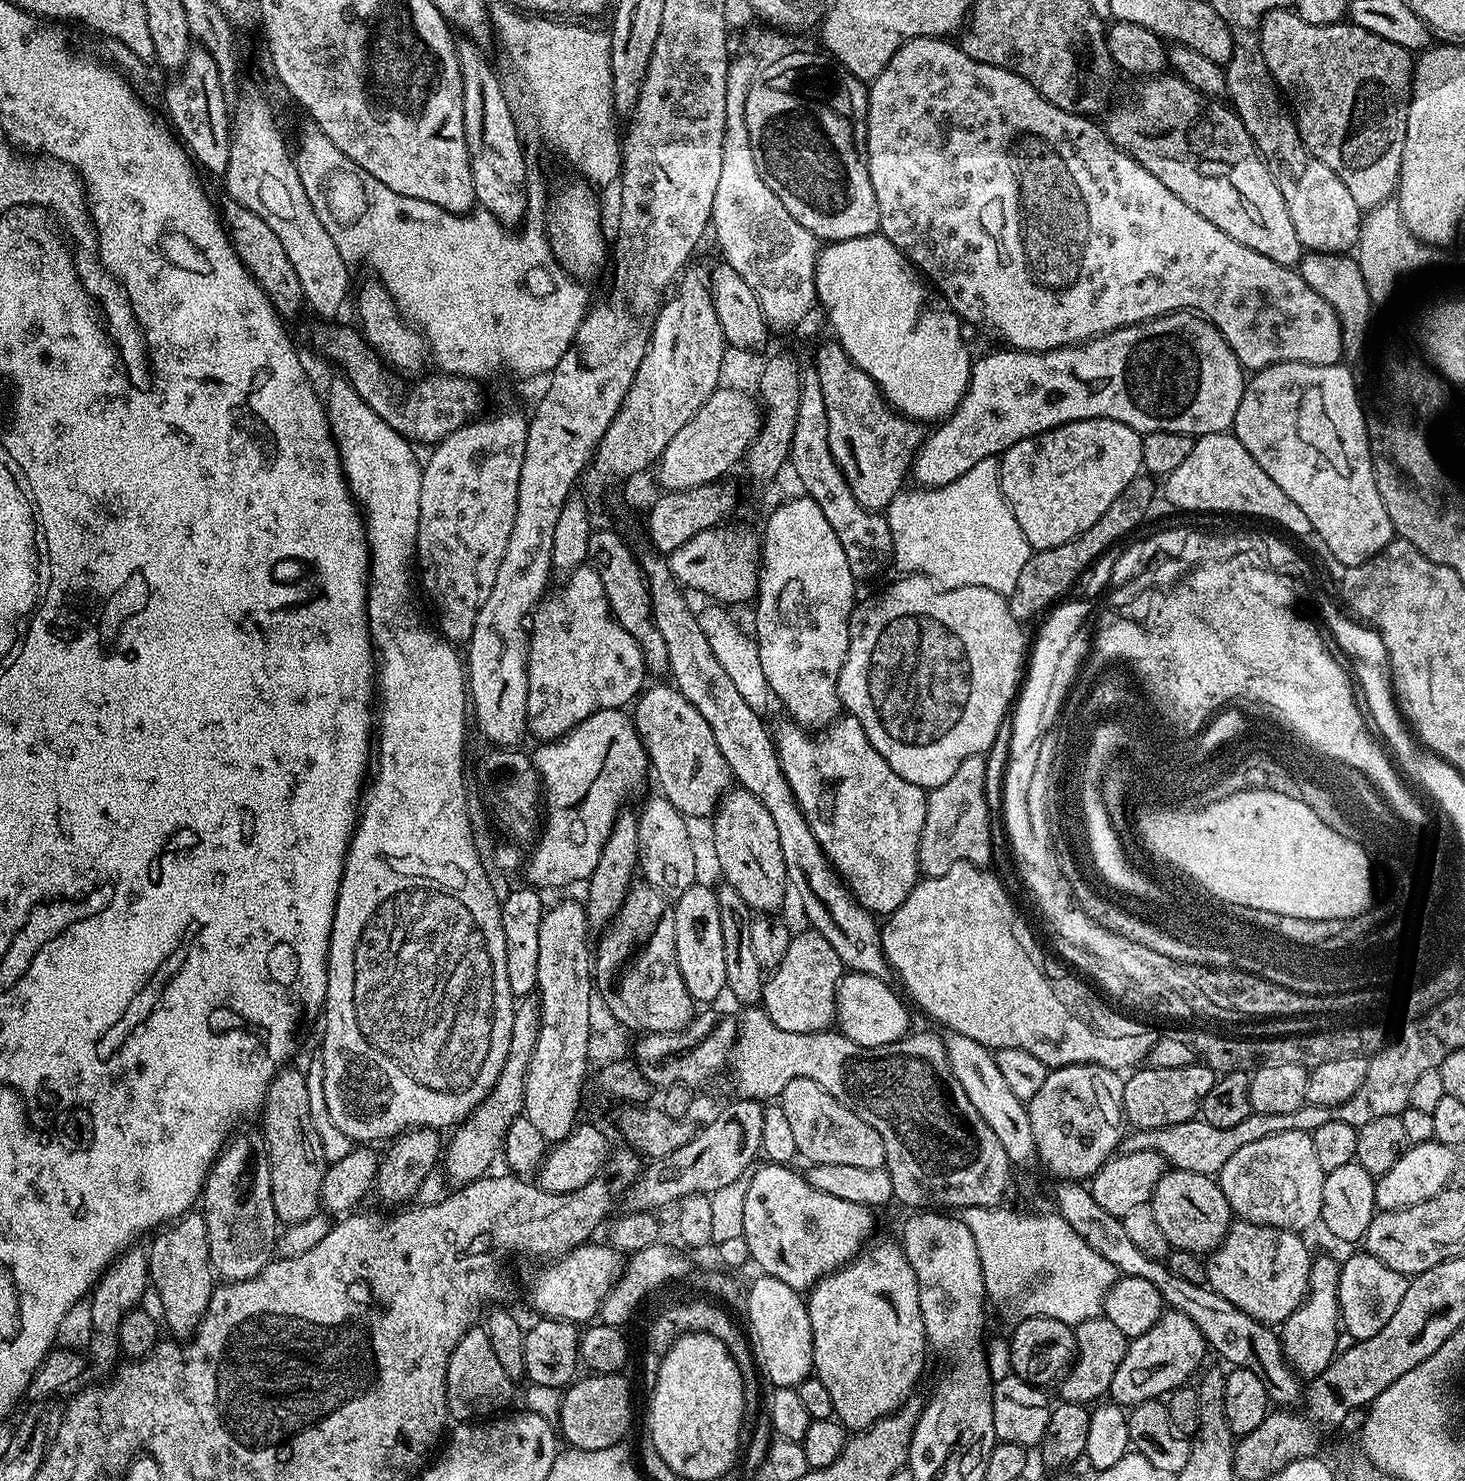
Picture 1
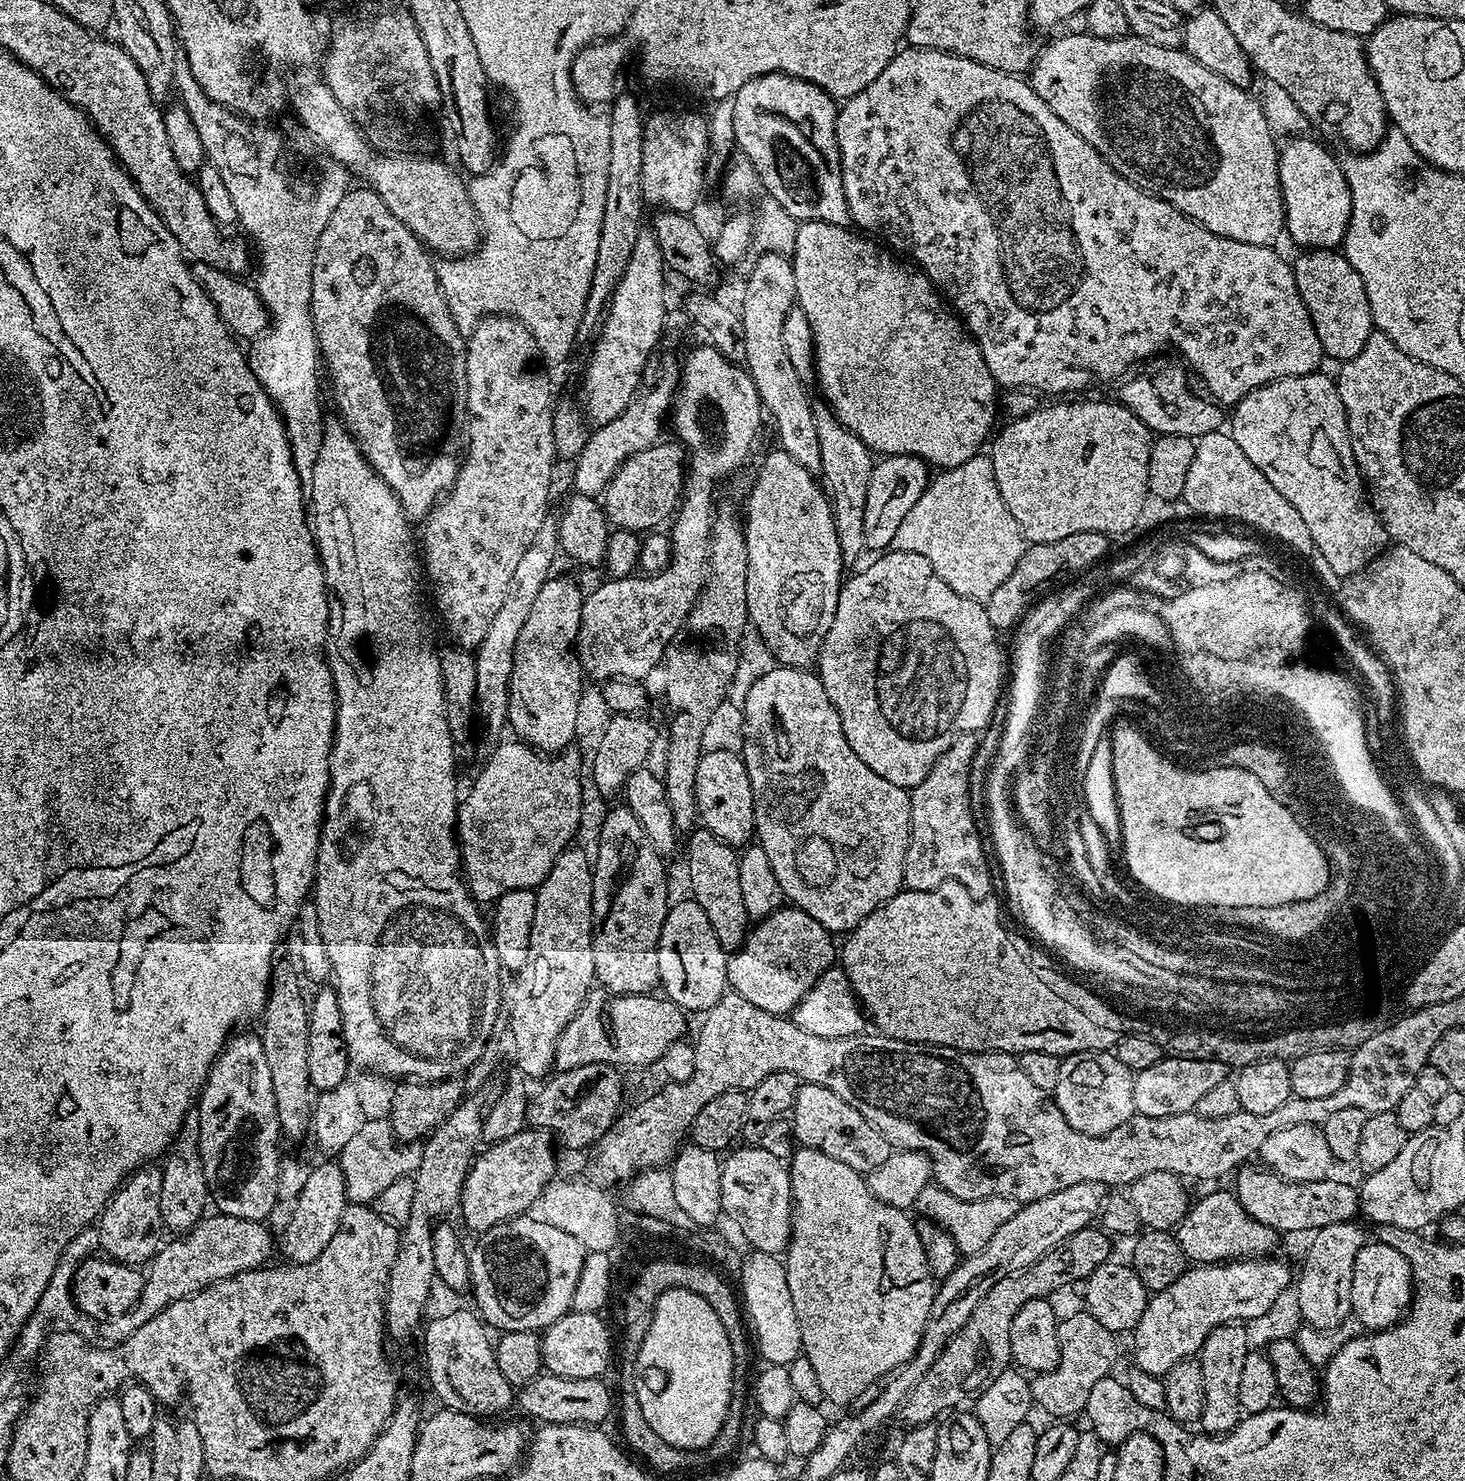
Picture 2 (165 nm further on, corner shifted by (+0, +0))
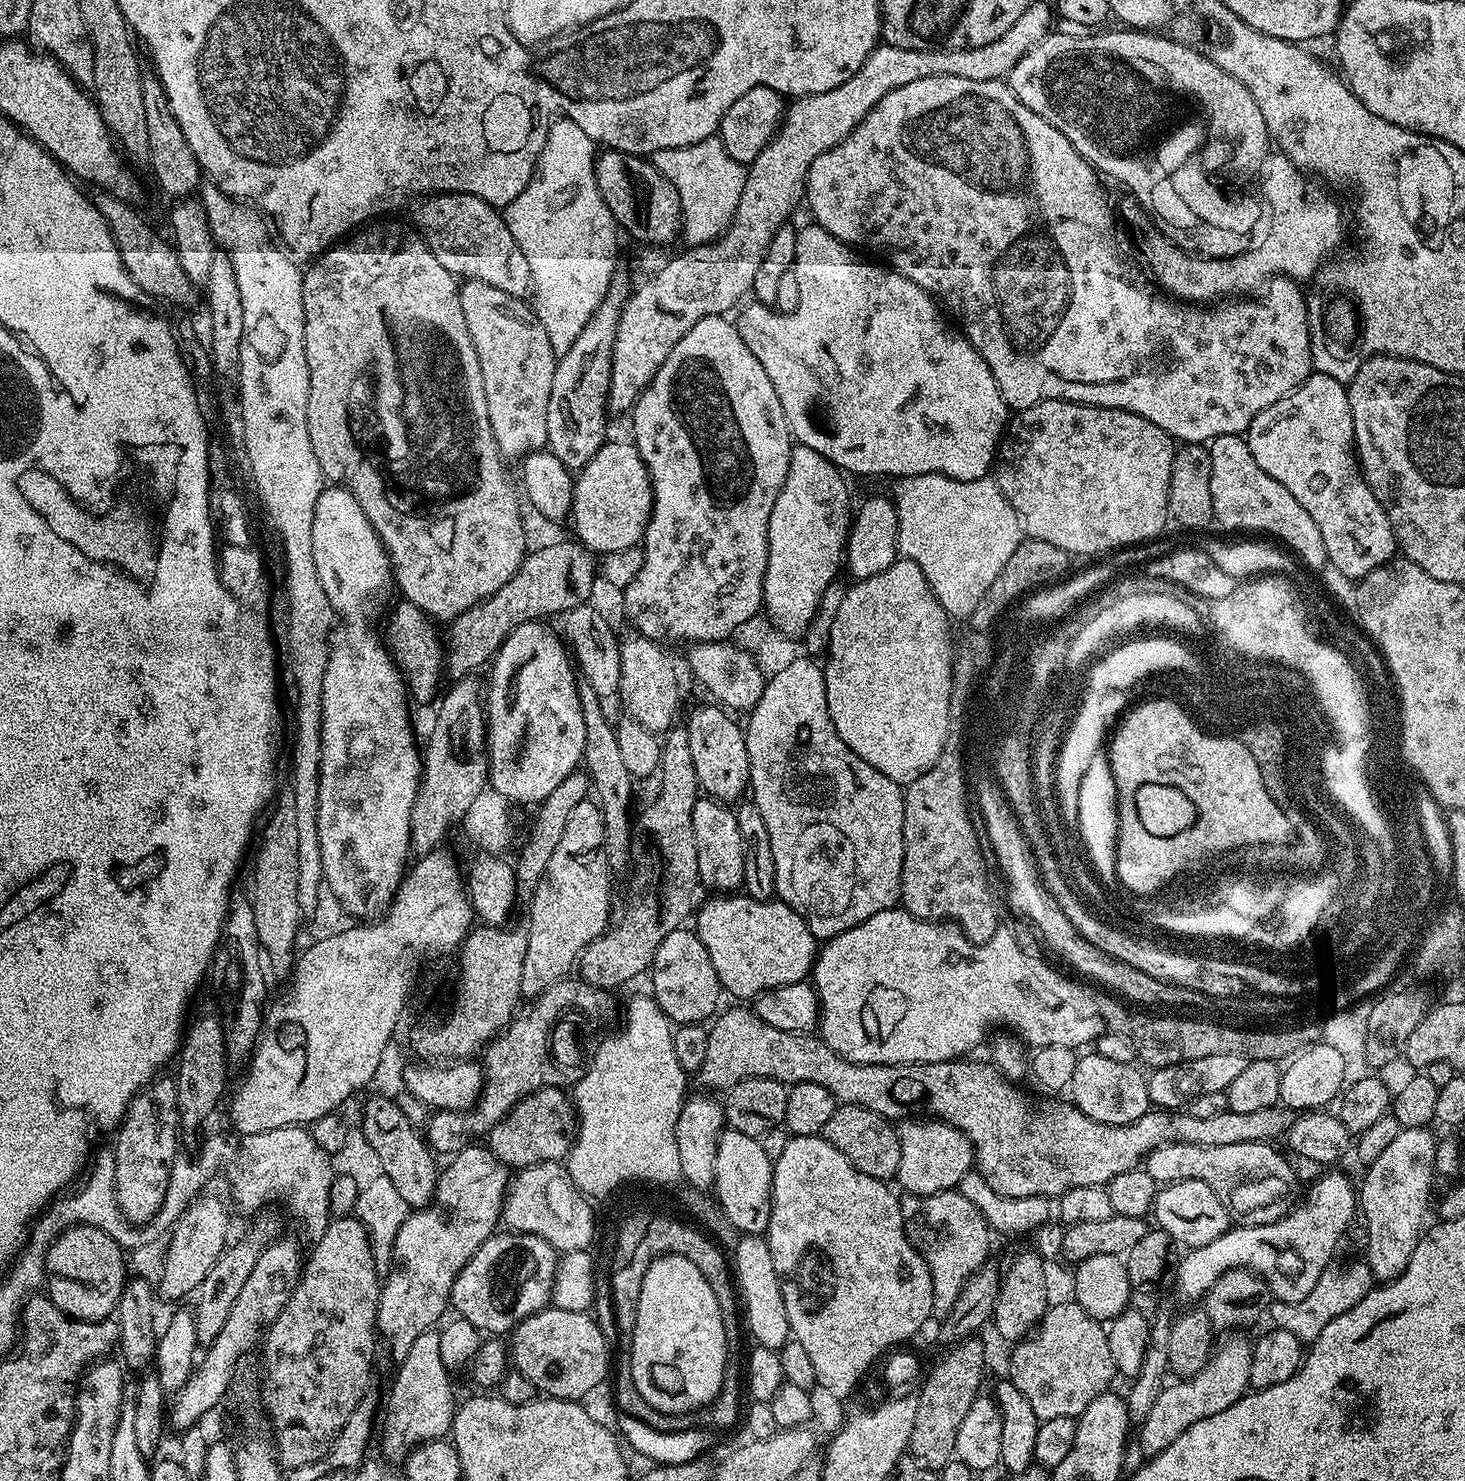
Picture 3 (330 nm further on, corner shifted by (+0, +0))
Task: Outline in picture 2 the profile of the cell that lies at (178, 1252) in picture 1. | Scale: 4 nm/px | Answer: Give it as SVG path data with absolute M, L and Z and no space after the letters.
M190 1110L188 1113L184 1115L184 1121L182 1122L182 1126L178 1130L178 1134L176 1135L175 1140L172 1142L172 1147L168 1149L166 1155L163 1157L162 1160L162 1194L160 1195L162 1198L162 1218L164 1219L164 1226L165 1229L172 1234L185 1234L191 1231L193 1227L197 1223L199 1223L200 1220L205 1218L206 1216L206 1210L204 1210L204 1207L209 1207L210 1204L210 1193L208 1190L208 1183L206 1182L206 1170L204 1169L204 1163L202 1162L202 1154L200 1153L200 1113L196 1110Z

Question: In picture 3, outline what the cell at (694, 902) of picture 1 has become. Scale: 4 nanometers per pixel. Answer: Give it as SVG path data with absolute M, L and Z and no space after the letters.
M684 926L675 928L673 932L666 934L666 938L662 938L662 946L658 946L650 969L650 995L669 1021L676 1026L707 1021L717 1011L716 1003L722 997L720 979L718 974L714 974L714 962L710 962L706 946L702 946L695 931L688 929L687 932L686 929Z

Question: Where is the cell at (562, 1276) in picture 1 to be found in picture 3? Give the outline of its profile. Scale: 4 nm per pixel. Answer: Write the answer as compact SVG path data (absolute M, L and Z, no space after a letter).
M511 1230L505 1231L503 1233L505 1236L500 1236L501 1234L494 1234L486 1242L482 1242L482 1246L476 1251L470 1258L470 1262L466 1262L466 1266L458 1274L458 1278L454 1282L452 1287L452 1298L450 1301L451 1307L456 1308L455 1315L461 1320L470 1322L479 1328L481 1333L484 1334L508 1334L511 1333L512 1329L516 1325L521 1324L526 1318L530 1318L536 1312L541 1312L543 1308L549 1307L552 1298L552 1277L556 1275L556 1266L558 1263L558 1253L555 1248L553 1248L550 1242L546 1242L542 1238L538 1238L532 1234L526 1234L525 1232L513 1232Z

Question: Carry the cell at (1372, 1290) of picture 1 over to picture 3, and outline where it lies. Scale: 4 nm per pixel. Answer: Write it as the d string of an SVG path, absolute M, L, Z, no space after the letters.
M1431 1127L1401 1128L1389 1148L1367 1165L1368 1173L1358 1184L1358 1208L1368 1231L1366 1259L1377 1281L1387 1282L1403 1274L1425 1231L1424 1215L1430 1212L1428 1191L1432 1188L1438 1143L1432 1131Z

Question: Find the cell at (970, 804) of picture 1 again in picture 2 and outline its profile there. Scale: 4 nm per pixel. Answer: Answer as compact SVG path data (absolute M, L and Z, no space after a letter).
M969 734L967 736L958 737L958 739L956 739L956 741L953 742L953 744L950 745L950 747L948 747L945 750L945 752L943 752L943 754L940 756L938 762L932 767L930 774L928 774L926 776L926 778L921 782L921 784L919 784L919 786L917 788L911 789L910 795L912 798L912 837L910 838L910 842L908 843L908 853L906 854L906 866L904 867L904 888L905 889L908 889L908 890L911 890L914 892L925 892L926 890L934 890L938 886L942 886L946 882L950 882L951 880L953 880L954 882L958 882L962 886L966 886L966 890L970 890L970 894L974 894L974 898L976 900L986 900L986 899L989 899L989 897L991 897L993 895L991 893L992 892L992 868L990 865L988 865L987 854L984 853L984 842L985 842L985 846L986 846L986 840L985 840L984 836L983 836L983 838L980 837L980 828L978 825L976 825L975 814L972 813L972 796L971 796L971 792L972 792L972 763L974 763L976 760L976 740L977 740L977 737L975 735L972 735L972 734Z

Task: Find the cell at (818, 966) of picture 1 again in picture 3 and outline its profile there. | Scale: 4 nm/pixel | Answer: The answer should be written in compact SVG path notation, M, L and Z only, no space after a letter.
M716 894L711 898L713 900L706 901L701 908L699 905L694 916L694 931L700 937L702 946L706 946L706 954L710 954L710 962L714 962L714 974L718 974L721 989L727 995L729 992L748 1002L766 990L793 984L811 973L812 965L816 963L818 940L789 904L779 898L761 902L747 894Z

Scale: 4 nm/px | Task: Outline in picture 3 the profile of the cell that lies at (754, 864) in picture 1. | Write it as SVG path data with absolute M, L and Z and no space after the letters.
M715 702L700 704L688 716L688 745L690 758L694 758L697 785L703 795L721 802L739 801L740 795L750 788L748 778L748 755L744 741L744 728L731 720L733 717L721 705Z

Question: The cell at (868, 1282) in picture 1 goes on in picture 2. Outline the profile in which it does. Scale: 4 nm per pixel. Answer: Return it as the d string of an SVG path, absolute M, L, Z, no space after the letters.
M803 1146L797 1147L793 1151L790 1157L790 1171L794 1217L792 1238L786 1249L784 1269L786 1270L786 1282L790 1282L790 1298L794 1298L794 1314L798 1314L800 1323L800 1347L803 1355L810 1358L810 1363L814 1365L814 1371L818 1373L818 1383L822 1385L825 1401L829 1405L831 1403L852 1404L859 1396L867 1397L881 1381L903 1368L904 1363L916 1353L922 1342L922 1334L926 1330L926 1318L930 1318L930 1306L934 1306L938 1280L933 1276L930 1266L926 1262L926 1250L922 1250L922 1238L918 1238L916 1220L908 1217L909 1213L905 1209L886 1206L886 1202L882 1202L870 1190L867 1179L861 1173L846 1166L846 1162L838 1162L834 1158L830 1158L828 1154L822 1154L818 1150Z

